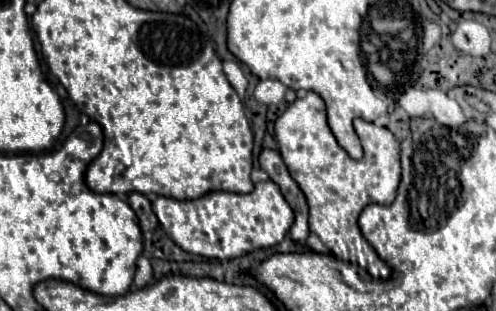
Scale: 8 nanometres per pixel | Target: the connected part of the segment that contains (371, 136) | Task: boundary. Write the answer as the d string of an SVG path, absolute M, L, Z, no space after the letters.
M308 93L302 99L296 99L292 105L288 105L288 109L278 117L276 125L276 139L278 139L278 151L292 175L292 179L300 185L302 193L308 199L308 207L310 207L310 231L316 233L320 237L320 241L342 261L351 264L357 264L359 267L366 269L372 277L380 277L386 279L390 275L390 267L378 257L378 253L374 251L374 247L364 239L364 235L360 233L358 227L358 215L362 213L362 209L370 203L392 203L398 191L398 183L400 183L400 143L396 141L396 137L386 129L386 127L378 127L374 123L356 119L356 133L362 139L362 149L364 149L364 157L360 161L350 159L340 145L336 145L336 139L326 123L326 113L324 113L324 101L318 93Z

